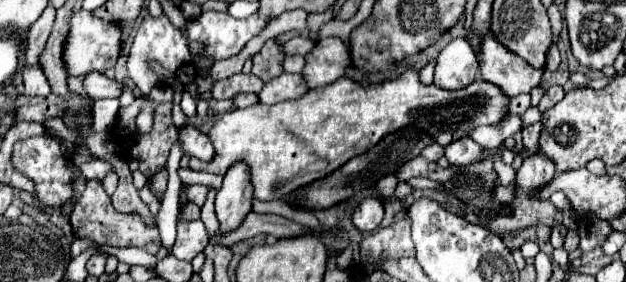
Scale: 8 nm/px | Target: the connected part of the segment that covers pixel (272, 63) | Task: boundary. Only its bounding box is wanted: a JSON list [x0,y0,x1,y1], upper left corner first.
[253,38,285,82]

